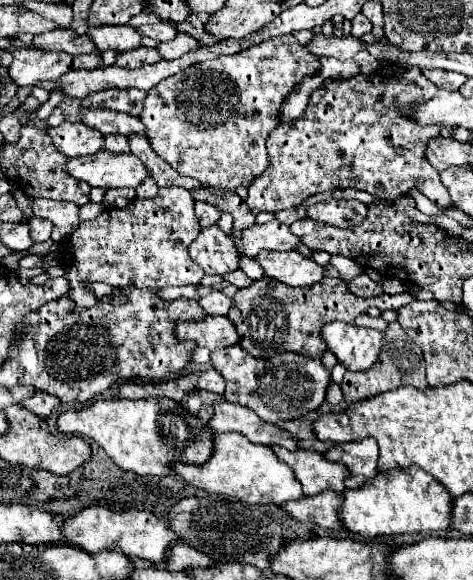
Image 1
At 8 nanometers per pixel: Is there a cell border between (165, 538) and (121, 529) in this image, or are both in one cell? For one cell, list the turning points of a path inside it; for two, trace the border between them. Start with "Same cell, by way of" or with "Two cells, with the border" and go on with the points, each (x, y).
Same cell, by way of (127, 533)

